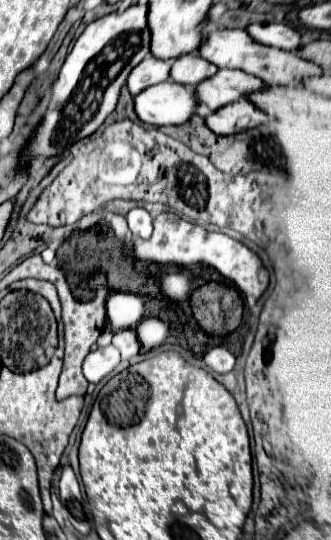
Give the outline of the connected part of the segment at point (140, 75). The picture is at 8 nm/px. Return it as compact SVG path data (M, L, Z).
M145 57L145 61L141 61L131 71L131 75L127 79L131 95L139 95L143 89L147 89L151 85L169 81L171 79L169 77L171 65L173 65L173 61L169 61L169 59L163 61L163 59L157 59L157 57Z

